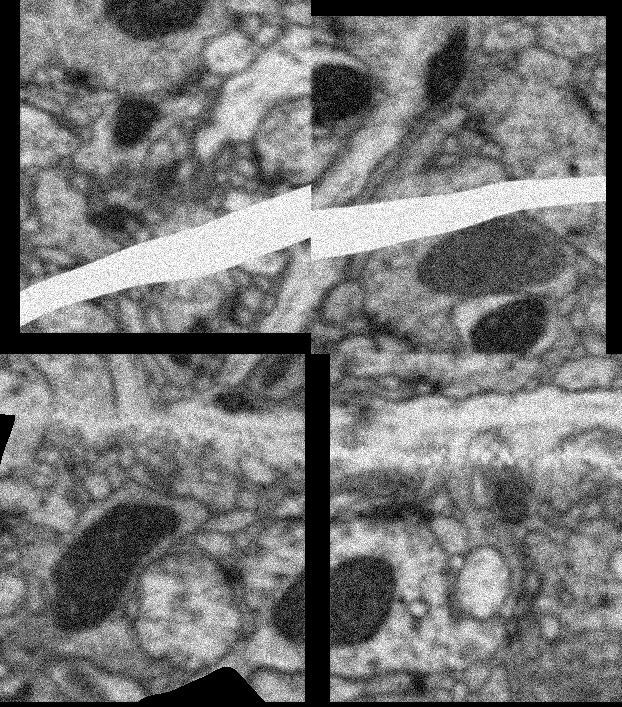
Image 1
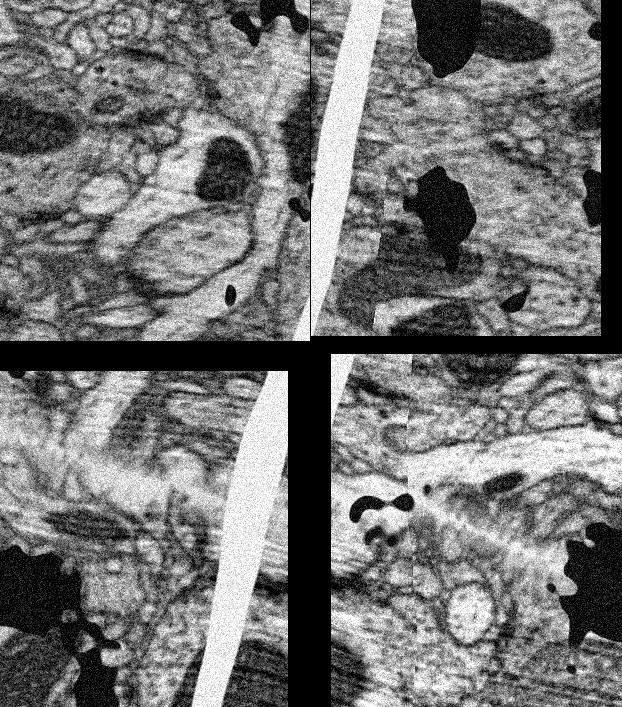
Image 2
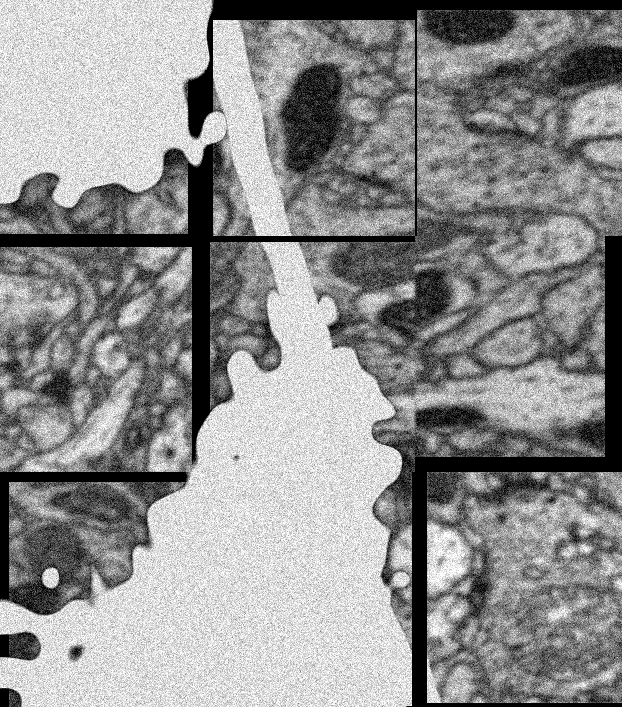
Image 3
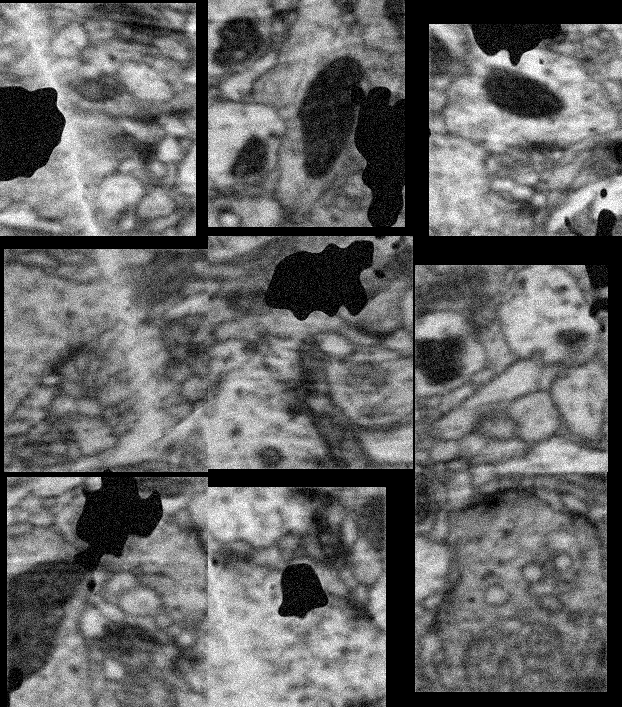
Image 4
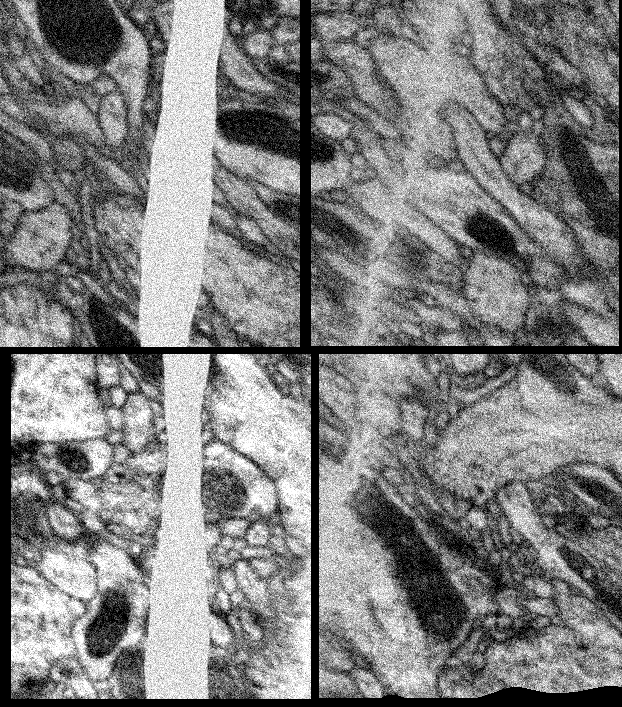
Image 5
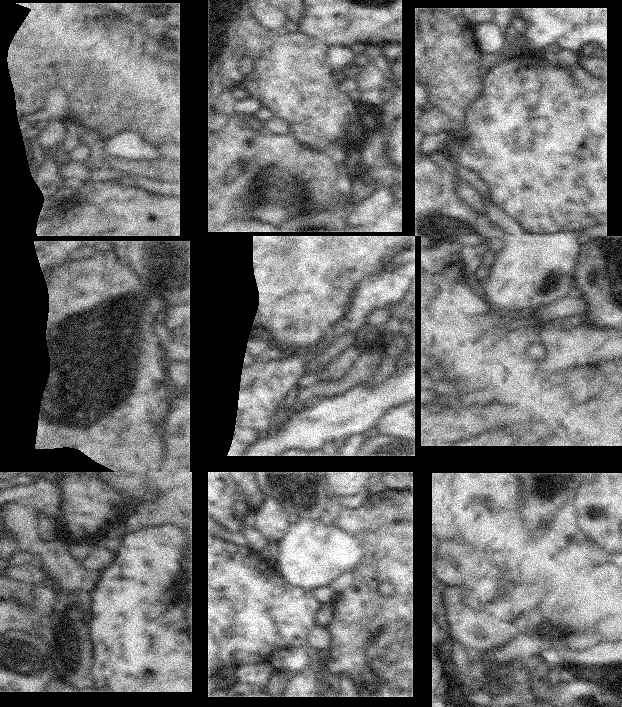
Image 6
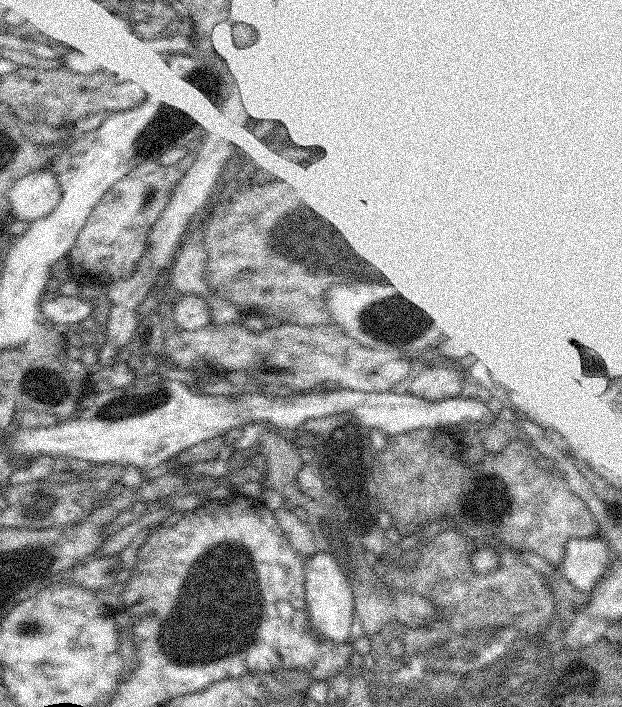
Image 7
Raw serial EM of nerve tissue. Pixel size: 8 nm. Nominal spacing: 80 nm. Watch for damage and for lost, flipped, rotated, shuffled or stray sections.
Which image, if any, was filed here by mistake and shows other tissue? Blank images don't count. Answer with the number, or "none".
5

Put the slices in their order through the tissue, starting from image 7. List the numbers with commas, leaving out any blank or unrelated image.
7, 1, 2, 3, 4, 6

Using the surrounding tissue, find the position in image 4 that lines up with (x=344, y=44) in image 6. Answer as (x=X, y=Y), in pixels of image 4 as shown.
(x=500, y=148)

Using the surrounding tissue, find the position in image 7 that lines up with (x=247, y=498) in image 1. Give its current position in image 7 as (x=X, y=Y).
(x=129, y=514)

